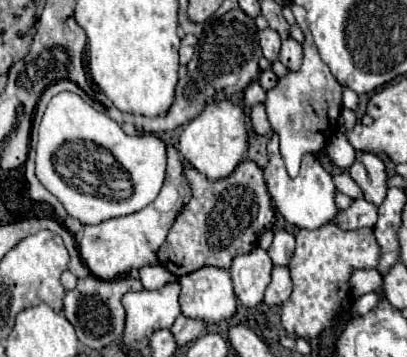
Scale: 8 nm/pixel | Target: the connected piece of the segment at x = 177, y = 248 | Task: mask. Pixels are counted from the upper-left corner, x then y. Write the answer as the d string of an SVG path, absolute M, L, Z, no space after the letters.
M244 159L234 173L218 181L210 181L190 165L184 167L184 173L192 187L192 199L174 221L166 243L158 249L158 261L170 273L192 273L204 265L230 267L238 255L246 255L258 245L258 235L262 231L274 227L276 215L264 185L262 169L254 161Z

